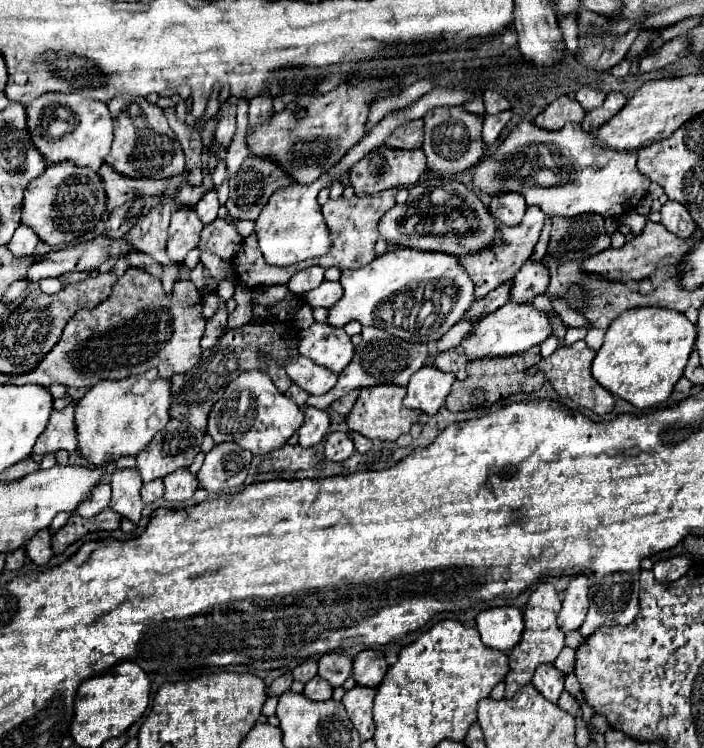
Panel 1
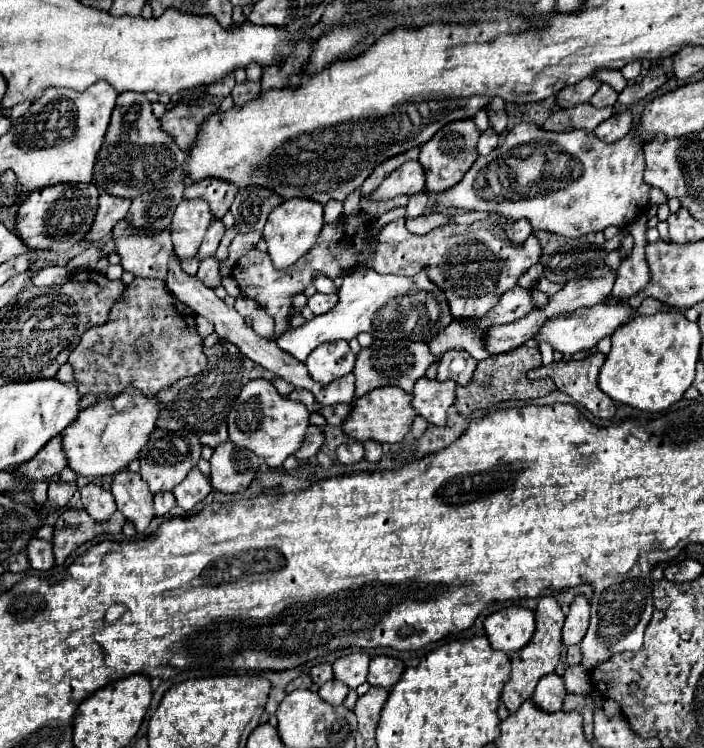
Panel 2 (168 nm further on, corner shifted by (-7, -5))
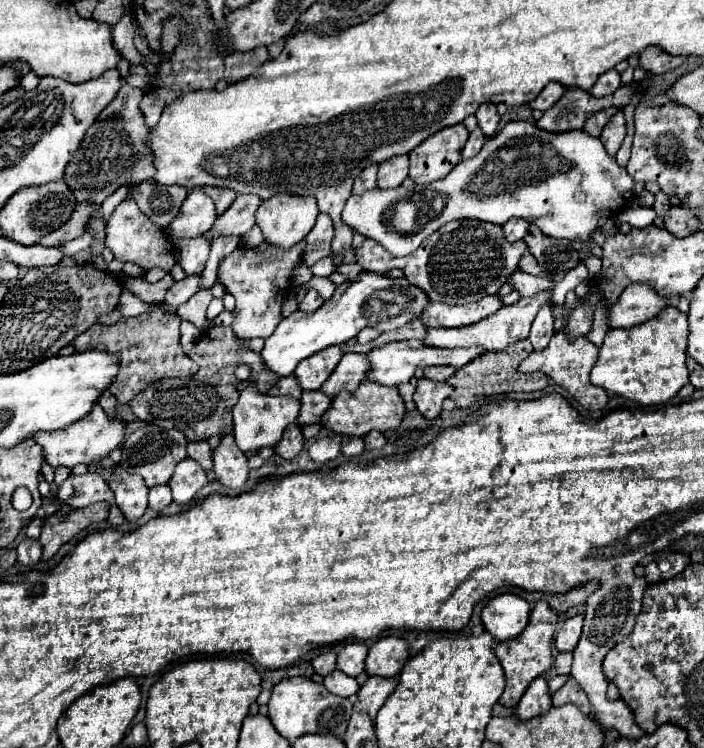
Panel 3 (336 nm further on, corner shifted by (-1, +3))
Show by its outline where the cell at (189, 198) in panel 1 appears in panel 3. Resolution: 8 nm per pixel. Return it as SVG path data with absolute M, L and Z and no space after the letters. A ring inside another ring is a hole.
M204 187L204 191L212 197L212 201L216 203L216 211L218 215L222 215L228 205L234 201L236 197L236 191L230 191L230 189L218 189L218 187Z

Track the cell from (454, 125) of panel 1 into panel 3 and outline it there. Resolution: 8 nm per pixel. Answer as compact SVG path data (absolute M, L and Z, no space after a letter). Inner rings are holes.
M462 123L446 127L434 137L428 137L408 153L410 157L410 179L418 185L428 185L442 179L460 159L462 145L468 139L468 131Z

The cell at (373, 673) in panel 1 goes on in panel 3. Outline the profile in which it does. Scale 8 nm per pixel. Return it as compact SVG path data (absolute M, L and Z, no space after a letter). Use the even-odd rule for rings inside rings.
M382 637L378 639L366 659L366 673L378 677L396 677L400 675L404 663L410 659L408 643L400 637Z

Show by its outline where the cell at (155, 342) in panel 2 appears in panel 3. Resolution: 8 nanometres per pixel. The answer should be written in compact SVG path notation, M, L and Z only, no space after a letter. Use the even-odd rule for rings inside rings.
M152 305L148 313L142 313L138 317L122 317L116 325L110 327L94 323L88 331L74 339L74 345L76 351L100 349L116 353L120 357L118 379L110 385L112 395L120 403L130 403L136 393L144 391L154 381L166 377L190 377L198 371L198 365L184 353L180 345L180 317L164 313L160 305Z

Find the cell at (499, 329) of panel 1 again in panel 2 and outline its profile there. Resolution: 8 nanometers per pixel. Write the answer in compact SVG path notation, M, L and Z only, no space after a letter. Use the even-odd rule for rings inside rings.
M600 303L600 305L594 305L594 307L584 307L584 309L576 309L572 313L560 313L556 317L550 317L548 321L544 321L544 325L540 327L540 331L536 333L534 341L536 343L550 343L554 347L554 351L560 351L560 353L576 353L580 349L590 349L594 347L602 337L606 335L612 335L616 331L616 327L624 325L628 321L632 313L632 307L628 305L608 305L608 303Z

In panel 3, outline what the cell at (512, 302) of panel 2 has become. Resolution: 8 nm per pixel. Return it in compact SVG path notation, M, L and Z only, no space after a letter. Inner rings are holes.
M496 295L484 297L482 301L476 301L474 305L446 305L446 303L436 303L428 301L422 321L428 327L464 327L472 325L490 313L496 313L502 307L502 301Z

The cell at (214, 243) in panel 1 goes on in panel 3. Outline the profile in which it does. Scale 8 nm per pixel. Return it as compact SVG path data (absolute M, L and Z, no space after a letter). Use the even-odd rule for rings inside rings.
M186 277L182 281L176 281L166 293L166 303L174 307L186 303L198 291L198 283L200 283L200 277Z

